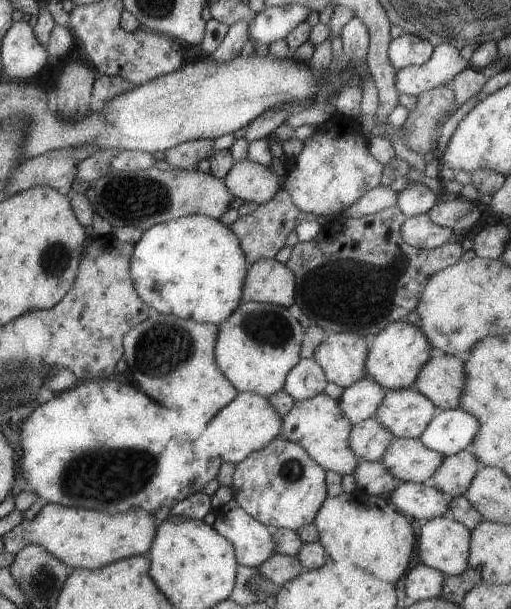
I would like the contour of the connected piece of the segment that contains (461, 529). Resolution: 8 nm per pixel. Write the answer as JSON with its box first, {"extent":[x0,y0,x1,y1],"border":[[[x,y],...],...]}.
{"extent":[416,515,471,576],"border":[[[449,515],[437,517],[422,523],[416,552],[421,563],[443,572],[446,576],[457,576],[469,568],[471,531]]]}

